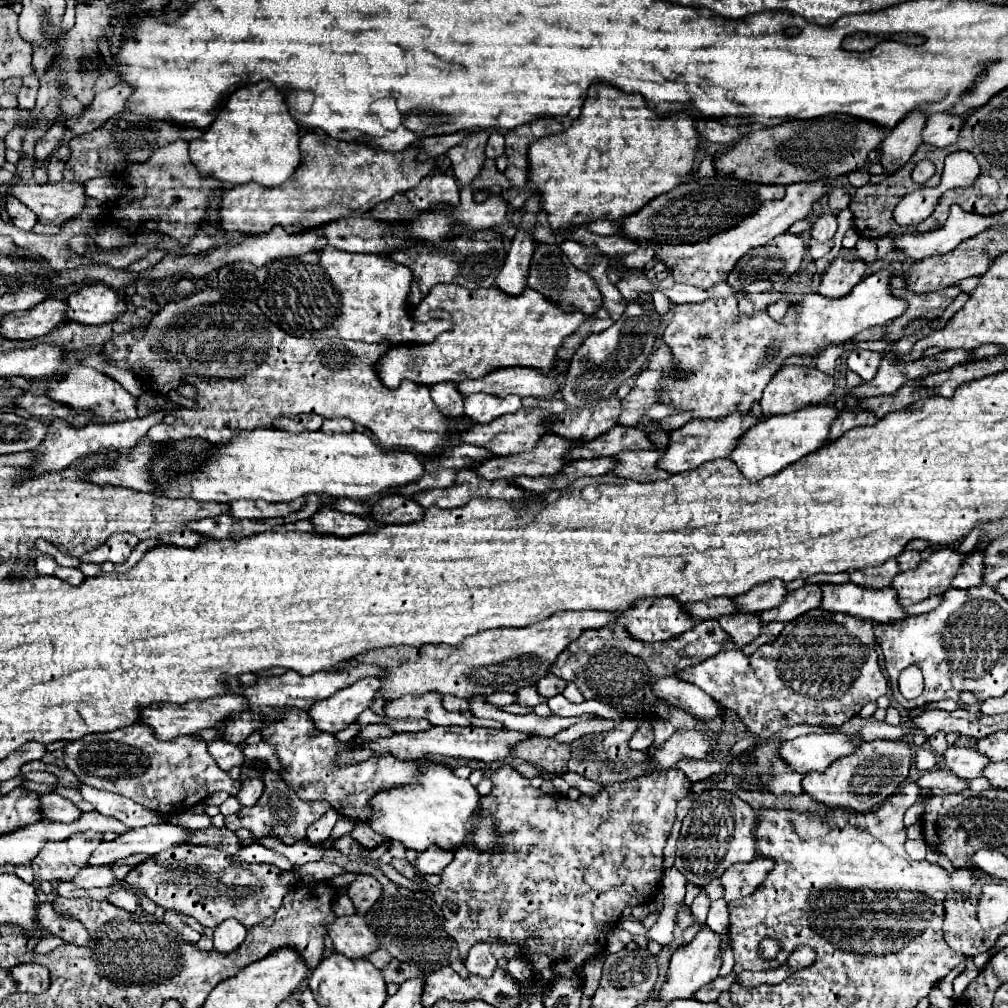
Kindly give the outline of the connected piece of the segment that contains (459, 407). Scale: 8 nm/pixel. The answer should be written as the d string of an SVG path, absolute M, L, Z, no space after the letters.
M436 383L430 387L430 395L436 407L444 411L444 415L464 415L464 395L458 391L456 383Z

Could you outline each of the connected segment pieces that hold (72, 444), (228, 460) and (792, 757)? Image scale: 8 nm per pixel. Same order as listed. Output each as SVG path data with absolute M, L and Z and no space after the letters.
M154 415L142 417L142 419L126 419L126 421L108 421L108 423L98 423L90 421L84 427L74 427L64 419L56 419L50 423L52 433L48 433L48 439L34 451L40 455L40 459L34 463L34 475L40 475L40 471L60 471L62 467L70 467L78 457L90 455L90 453L104 453L108 449L114 451L126 451L136 447L136 443L146 435L146 431L156 423Z
M254 429L252 433L236 435L226 445L216 445L216 451L198 469L194 475L176 477L166 485L168 497L192 497L198 501L218 501L230 503L234 499L264 499L268 503L294 501L308 493L324 493L330 497L346 497L358 503L368 503L370 497L386 493L390 489L406 487L408 483L418 481L426 475L422 461L404 449L384 451L364 433L348 433L348 435L328 435L324 431L304 433L304 435L288 435L278 429Z
M826 733L826 735L804 735L792 741L784 741L780 753L786 763L800 773L824 771L840 757L852 755L864 739L860 735L842 735L842 733Z

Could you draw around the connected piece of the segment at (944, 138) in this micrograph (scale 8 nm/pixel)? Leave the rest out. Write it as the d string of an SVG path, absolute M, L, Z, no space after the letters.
M934 113L928 117L926 127L922 131L922 139L924 143L932 143L936 147L948 147L952 143L956 143L958 133L962 129L962 121L964 117L956 115L956 113Z

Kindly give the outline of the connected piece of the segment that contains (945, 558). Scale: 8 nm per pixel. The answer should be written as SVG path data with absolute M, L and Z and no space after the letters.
M982 541L968 553L960 553L958 547L940 547L932 551L932 555L920 563L914 571L904 571L896 575L892 587L900 595L900 603L908 607L910 603L918 603L932 595L942 595L952 587L952 579L960 571L962 563L982 551Z

